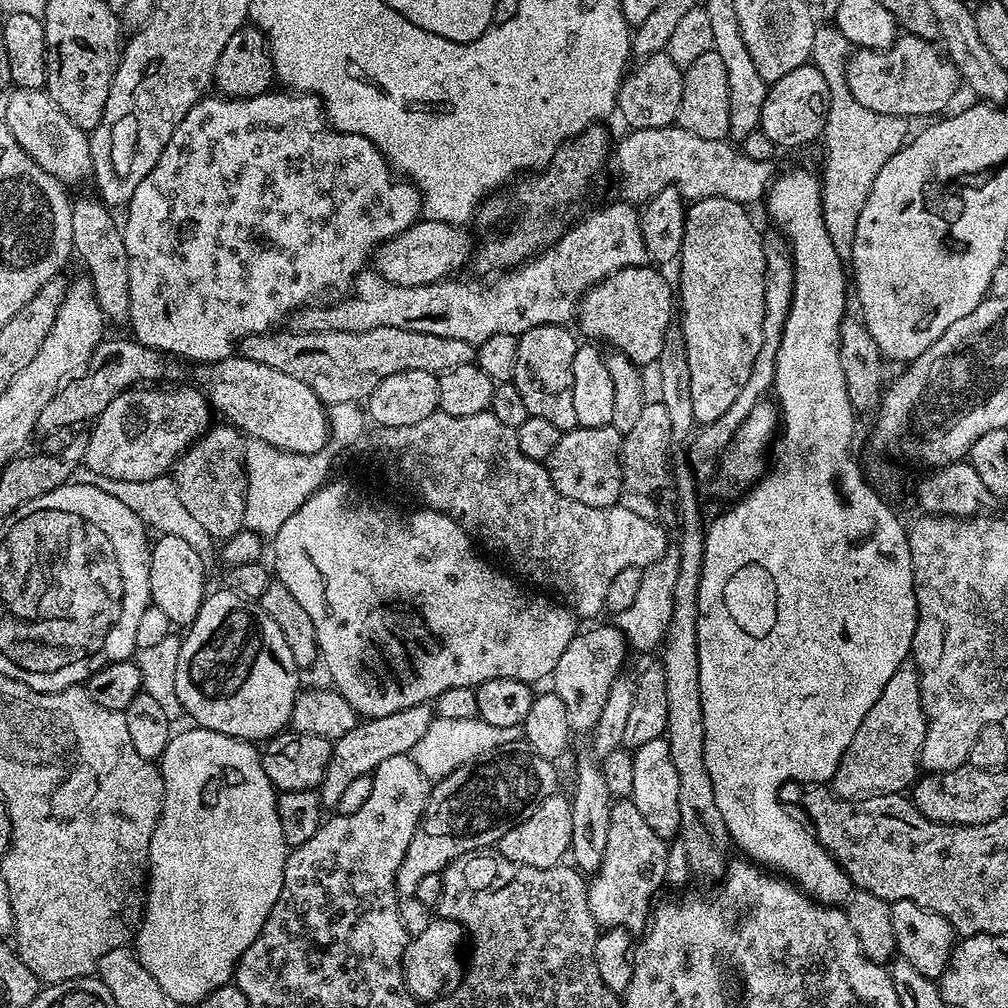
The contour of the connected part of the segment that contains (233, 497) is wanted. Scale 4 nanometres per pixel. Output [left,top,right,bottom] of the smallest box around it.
[170,427,248,542]

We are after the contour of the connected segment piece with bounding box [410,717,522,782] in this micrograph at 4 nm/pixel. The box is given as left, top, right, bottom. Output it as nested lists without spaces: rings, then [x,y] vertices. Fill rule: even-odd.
[[[477,717],[470,718],[433,718],[426,734],[422,734],[418,744],[411,750],[411,758],[426,774],[429,780],[441,780],[446,774],[458,770],[458,766],[477,760],[482,754],[494,750],[498,746],[506,746],[506,742],[521,739],[521,726],[490,726],[490,722]]]

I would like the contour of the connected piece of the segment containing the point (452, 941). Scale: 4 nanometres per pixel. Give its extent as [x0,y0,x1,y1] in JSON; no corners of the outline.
[404,918,466,1002]

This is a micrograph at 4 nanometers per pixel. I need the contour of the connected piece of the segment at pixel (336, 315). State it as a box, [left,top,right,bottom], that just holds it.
[290,203,648,346]

